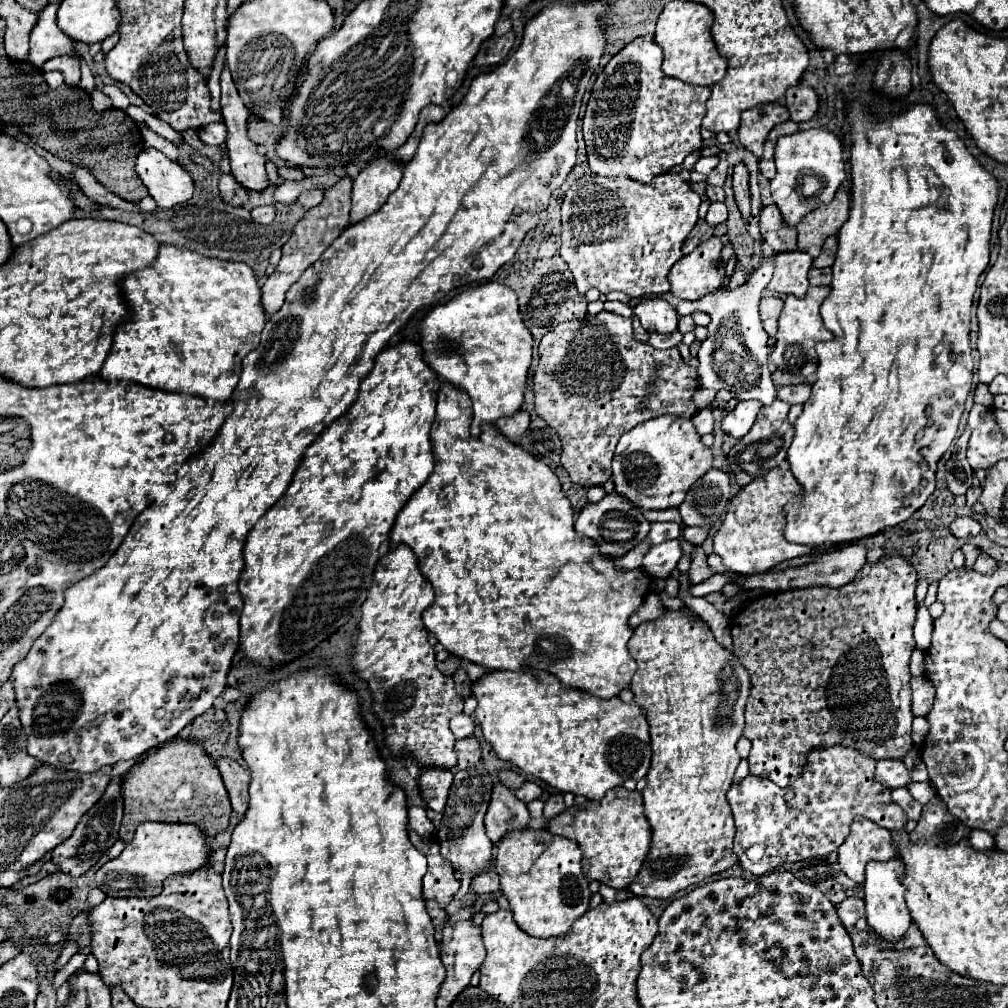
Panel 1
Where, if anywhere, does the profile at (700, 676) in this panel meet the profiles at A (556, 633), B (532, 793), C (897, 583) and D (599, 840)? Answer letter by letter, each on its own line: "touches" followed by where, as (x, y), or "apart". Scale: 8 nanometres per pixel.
A: touches (632, 657)
B: apart
C: touches (749, 689)
D: touches (651, 838)

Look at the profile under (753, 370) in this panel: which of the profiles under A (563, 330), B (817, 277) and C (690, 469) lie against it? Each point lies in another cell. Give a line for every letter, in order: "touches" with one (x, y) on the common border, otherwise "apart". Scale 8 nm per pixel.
A: touches (697, 377)
B: apart
C: apart

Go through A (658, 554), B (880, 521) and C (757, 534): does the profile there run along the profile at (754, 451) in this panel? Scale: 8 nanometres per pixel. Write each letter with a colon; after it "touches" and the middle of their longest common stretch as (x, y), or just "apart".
A: apart
B: touches (789, 445)
C: touches (762, 475)

